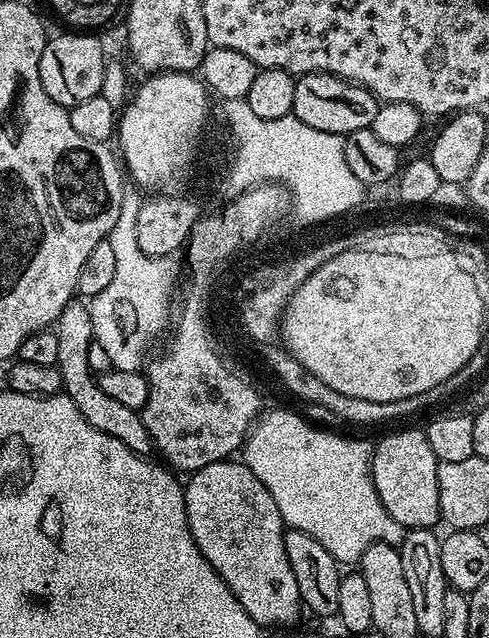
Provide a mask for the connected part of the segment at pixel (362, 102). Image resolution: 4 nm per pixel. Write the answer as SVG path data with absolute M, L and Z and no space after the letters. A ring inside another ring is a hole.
M311 72L297 78L295 84L295 104L293 114L303 124L311 128L319 128L319 132L331 132L342 136L356 130L367 130L372 127L379 99L368 90L354 86L352 82L345 82L333 74Z

